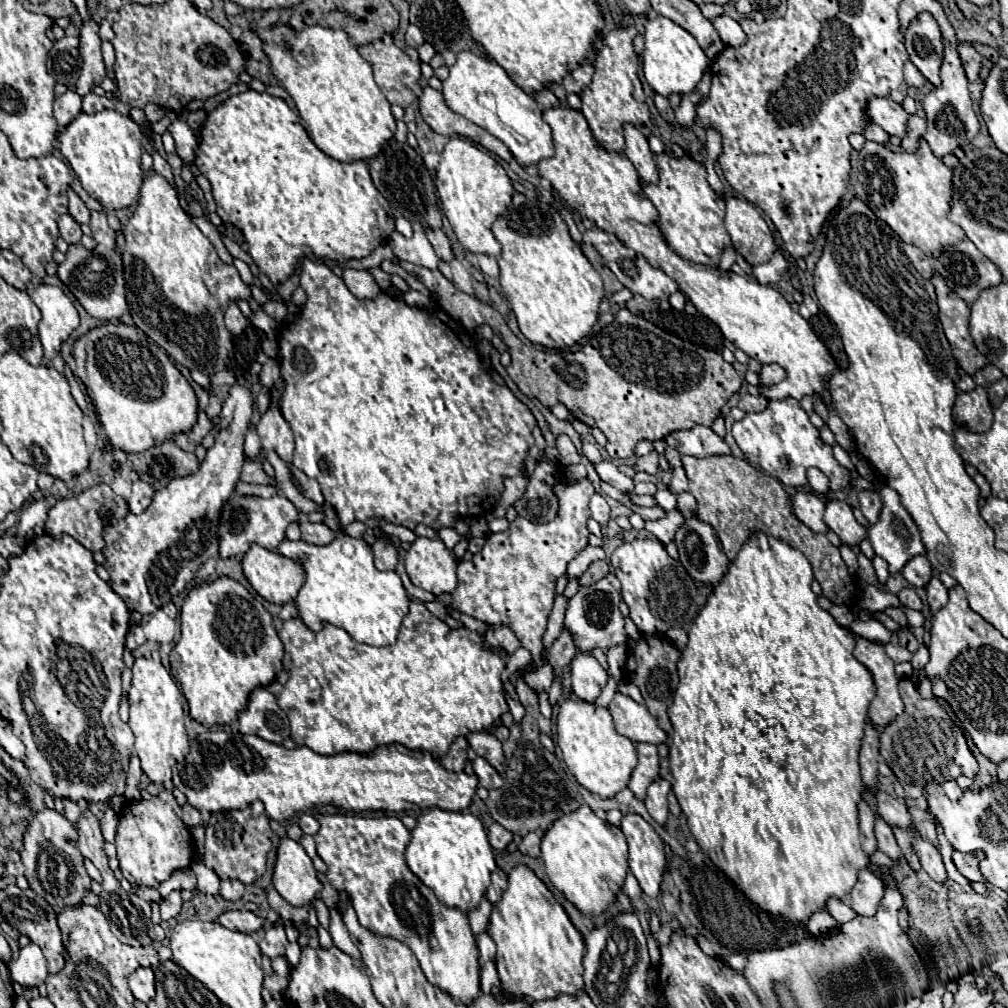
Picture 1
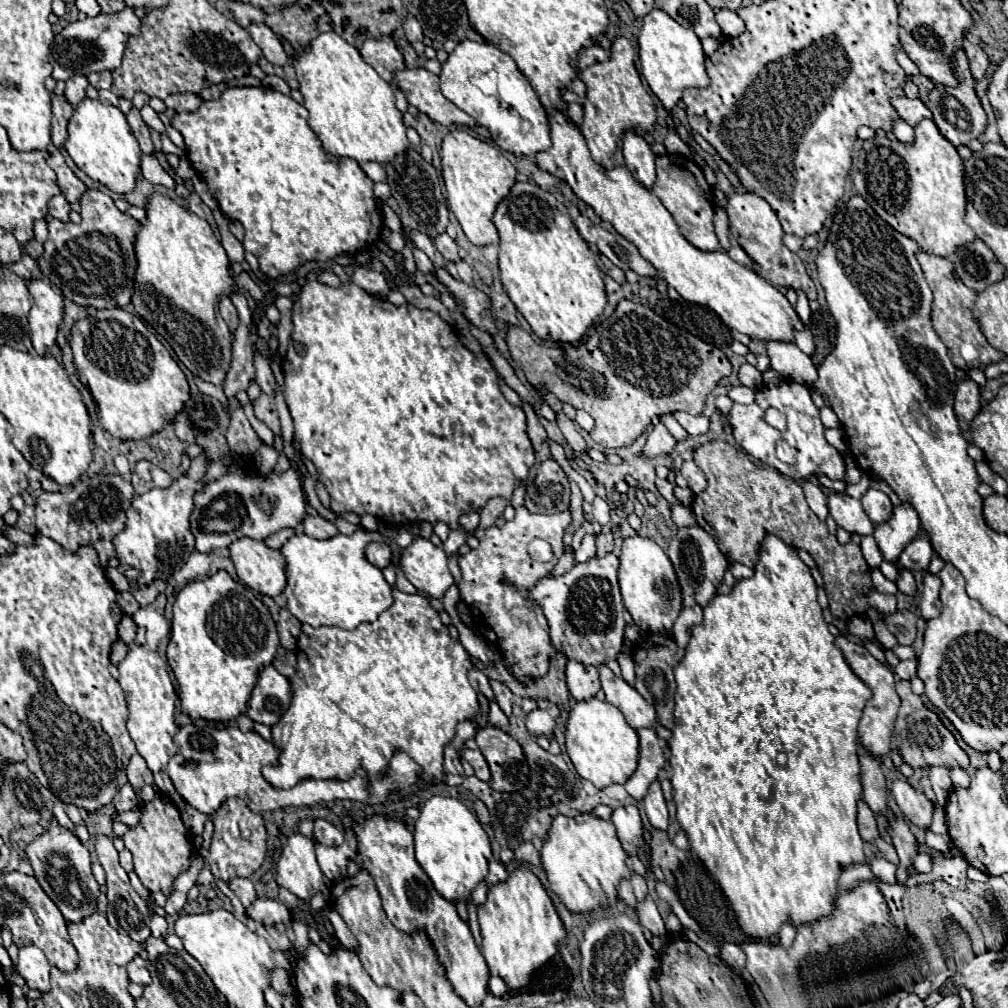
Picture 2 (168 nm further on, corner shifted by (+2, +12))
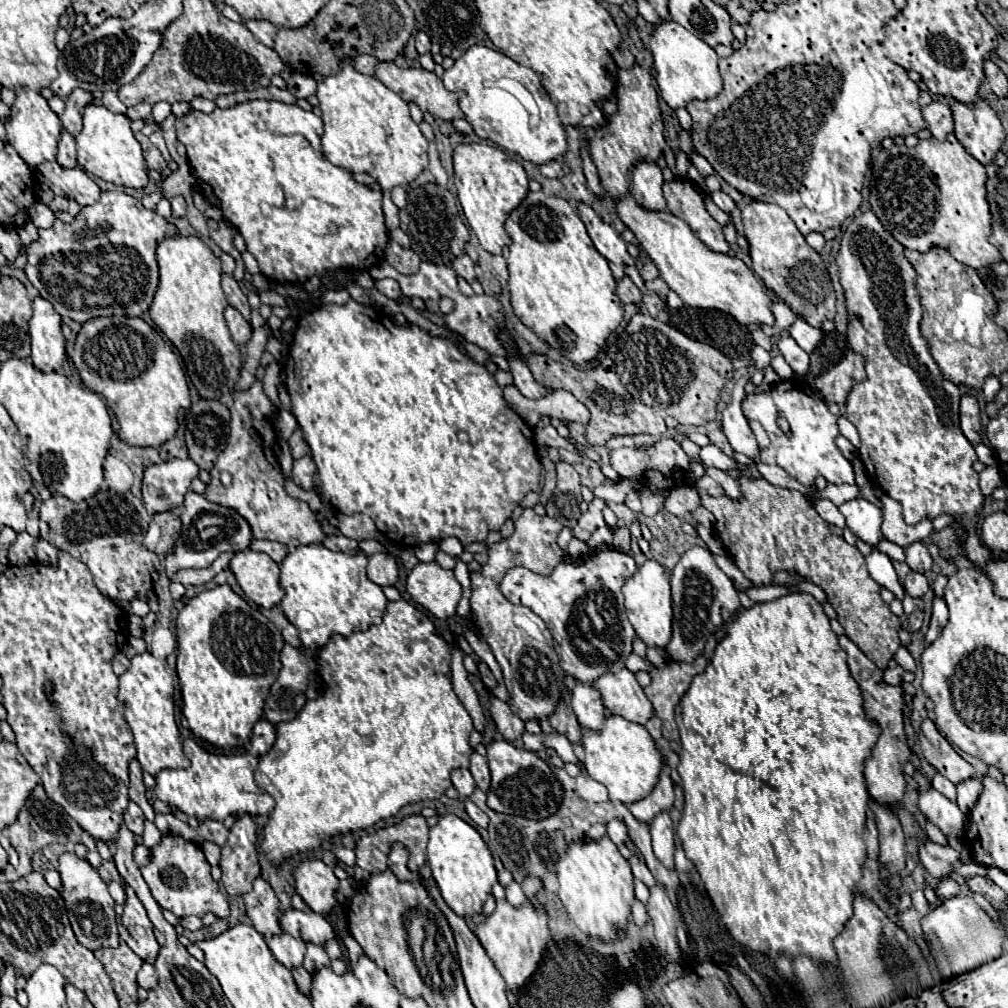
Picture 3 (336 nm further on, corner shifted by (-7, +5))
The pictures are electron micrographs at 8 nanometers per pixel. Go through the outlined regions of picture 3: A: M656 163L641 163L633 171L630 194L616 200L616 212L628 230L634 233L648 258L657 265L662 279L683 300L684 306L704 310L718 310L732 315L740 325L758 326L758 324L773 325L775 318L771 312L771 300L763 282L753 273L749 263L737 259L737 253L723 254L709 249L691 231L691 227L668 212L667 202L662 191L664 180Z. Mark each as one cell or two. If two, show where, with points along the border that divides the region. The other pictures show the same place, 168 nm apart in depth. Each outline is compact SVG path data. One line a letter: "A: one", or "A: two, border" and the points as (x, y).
A: two, border (631, 194), (634, 200), (644, 208), (666, 211)

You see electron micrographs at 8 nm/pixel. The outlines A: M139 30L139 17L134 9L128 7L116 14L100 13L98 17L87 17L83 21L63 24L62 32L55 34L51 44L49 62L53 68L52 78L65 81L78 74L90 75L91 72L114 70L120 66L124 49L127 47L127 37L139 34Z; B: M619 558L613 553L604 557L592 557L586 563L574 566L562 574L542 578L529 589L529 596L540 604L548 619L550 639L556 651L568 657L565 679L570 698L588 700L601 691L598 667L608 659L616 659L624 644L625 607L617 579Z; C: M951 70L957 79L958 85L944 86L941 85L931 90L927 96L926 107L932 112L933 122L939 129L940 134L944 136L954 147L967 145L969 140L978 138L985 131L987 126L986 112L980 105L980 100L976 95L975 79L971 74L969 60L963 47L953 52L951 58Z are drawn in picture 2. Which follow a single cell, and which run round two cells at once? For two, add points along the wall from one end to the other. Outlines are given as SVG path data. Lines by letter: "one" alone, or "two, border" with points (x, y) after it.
A: one
B: two, border (569, 659), (575, 659), (578, 662), (597, 667)
C: one

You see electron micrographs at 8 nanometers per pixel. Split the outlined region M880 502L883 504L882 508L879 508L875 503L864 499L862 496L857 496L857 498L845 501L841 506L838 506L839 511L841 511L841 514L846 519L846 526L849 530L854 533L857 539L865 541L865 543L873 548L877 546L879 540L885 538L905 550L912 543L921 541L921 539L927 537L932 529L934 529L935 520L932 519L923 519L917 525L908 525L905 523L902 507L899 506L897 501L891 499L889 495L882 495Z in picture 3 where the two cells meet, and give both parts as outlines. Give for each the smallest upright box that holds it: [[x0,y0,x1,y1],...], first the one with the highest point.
[[880,495,935,550],[838,496,884,548]]

